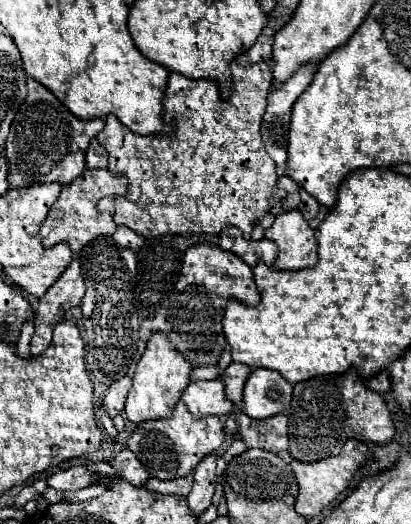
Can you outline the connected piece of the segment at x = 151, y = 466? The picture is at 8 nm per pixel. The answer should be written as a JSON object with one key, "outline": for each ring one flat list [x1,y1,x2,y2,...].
{"outline":[[177,402,175,410,165,420,145,420,131,430,127,438,127,448,141,460,149,476,159,480,173,480,187,476,207,454,215,452,225,438,223,424,217,416,195,418,189,414,183,402]]}

